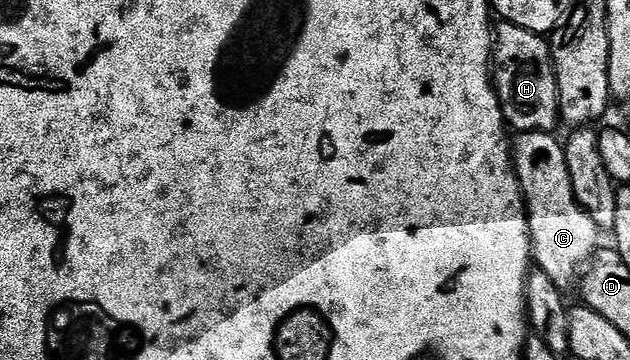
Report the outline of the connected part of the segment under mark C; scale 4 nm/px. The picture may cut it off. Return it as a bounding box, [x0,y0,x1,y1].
[512,130,600,292]

